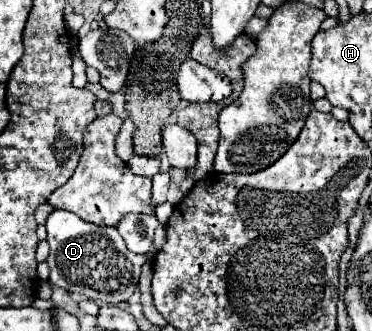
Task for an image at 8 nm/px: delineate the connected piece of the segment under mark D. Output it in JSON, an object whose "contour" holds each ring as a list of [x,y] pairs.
{"contour":[[[53,210],[45,222],[45,228],[47,228],[47,242],[51,246],[47,256],[49,282],[67,292],[79,292],[85,294],[87,298],[101,300],[107,304],[123,302],[135,292],[141,266],[145,262],[151,262],[165,242],[165,226],[161,224],[155,232],[153,252],[145,256],[133,254],[127,250],[117,228],[89,224],[67,210]]]}

